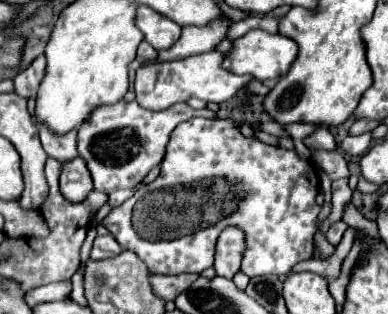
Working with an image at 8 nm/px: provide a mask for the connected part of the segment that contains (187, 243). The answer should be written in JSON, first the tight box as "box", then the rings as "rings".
{"box":[102,119,320,277],"rings":[[[190,119],[172,131],[160,169],[156,181],[140,185],[128,201],[114,207],[102,221],[122,249],[134,251],[148,265],[150,273],[202,273],[212,267],[216,239],[226,227],[244,231],[246,251],[242,273],[248,277],[268,273],[288,275],[296,263],[312,257],[312,237],[316,235],[316,217],[320,213],[320,205],[316,203],[318,173],[314,165],[302,159],[294,149],[274,147],[256,137],[244,137],[230,119]]]}

